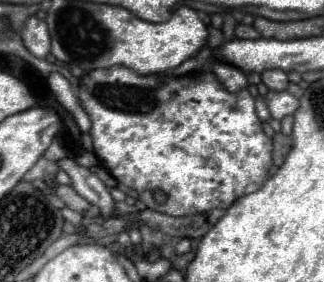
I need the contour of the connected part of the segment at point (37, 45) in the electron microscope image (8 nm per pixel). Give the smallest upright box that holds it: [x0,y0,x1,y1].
[22,17,50,57]

